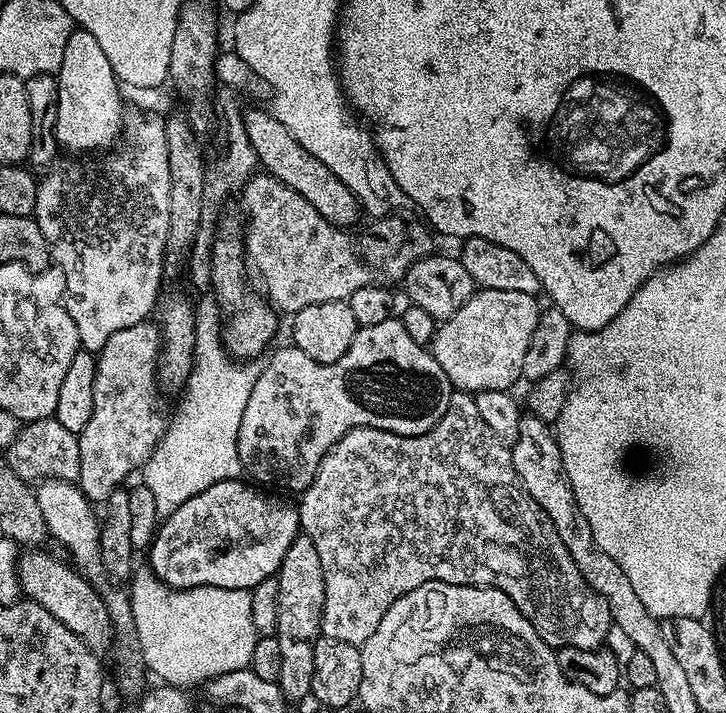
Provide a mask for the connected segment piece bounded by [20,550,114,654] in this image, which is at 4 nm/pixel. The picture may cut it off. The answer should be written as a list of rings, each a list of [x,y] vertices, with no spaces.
[[[44,550],[25,551],[20,557],[20,589],[27,599],[34,600],[46,610],[50,610],[50,614],[54,614],[54,618],[58,618],[58,622],[62,622],[62,626],[66,626],[71,632],[78,634],[78,638],[90,651],[97,654],[107,653],[114,643],[114,629],[110,622],[110,614],[106,614],[106,602],[103,595],[93,581],[85,580],[75,567],[65,564],[60,560],[55,560],[52,556],[47,556]]]

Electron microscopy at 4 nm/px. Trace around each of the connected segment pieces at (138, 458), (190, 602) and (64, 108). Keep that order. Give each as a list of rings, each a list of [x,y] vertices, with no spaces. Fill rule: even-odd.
[[[145,322],[126,326],[118,334],[110,334],[106,346],[96,356],[96,374],[94,376],[94,414],[86,422],[86,430],[79,432],[80,467],[79,486],[86,499],[93,505],[100,506],[110,498],[114,490],[125,483],[123,481],[131,472],[139,473],[144,463],[152,457],[160,445],[166,431],[166,418],[160,409],[161,393],[156,382],[156,360],[160,356],[160,330],[155,323]]]
[[[136,570],[130,579],[130,595],[132,598],[132,609],[134,610],[134,626],[136,627],[136,641],[140,643],[140,653],[144,659],[145,669],[157,676],[157,681],[163,682],[168,686],[189,686],[188,684],[199,685],[214,676],[230,674],[230,670],[242,670],[249,667],[251,655],[254,654],[257,634],[254,630],[254,622],[250,618],[250,602],[252,601],[251,591],[247,588],[215,588],[207,584],[201,588],[169,588],[163,580],[160,580],[150,570]]]
[[[77,27],[66,41],[66,50],[62,53],[62,66],[55,73],[58,82],[58,118],[56,119],[56,143],[68,154],[96,154],[101,150],[108,150],[121,139],[124,126],[126,107],[120,101],[122,85],[116,79],[114,70],[110,66],[110,58],[106,58],[98,38],[90,34],[85,28]]]

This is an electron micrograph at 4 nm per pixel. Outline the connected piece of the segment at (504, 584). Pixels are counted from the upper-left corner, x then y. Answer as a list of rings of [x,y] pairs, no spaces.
[[[453,391],[452,399],[448,401],[448,409],[446,414],[442,414],[442,418],[432,427],[429,432],[423,432],[417,436],[399,436],[393,432],[386,430],[378,430],[377,428],[355,428],[350,430],[343,440],[337,442],[331,452],[327,452],[322,458],[322,462],[318,466],[318,474],[314,474],[314,482],[299,497],[298,511],[300,513],[300,526],[303,535],[310,538],[310,542],[314,542],[314,547],[318,550],[318,558],[322,558],[322,574],[324,575],[324,613],[320,619],[321,633],[330,638],[336,638],[338,642],[350,642],[351,644],[362,646],[370,638],[370,634],[374,634],[374,630],[378,630],[378,622],[386,614],[386,610],[390,607],[394,600],[399,596],[405,596],[410,590],[418,590],[418,586],[422,586],[426,582],[446,582],[447,584],[474,584],[477,586],[487,586],[489,588],[501,588],[503,592],[514,602],[514,606],[518,606],[520,613],[524,615],[530,622],[530,626],[534,626],[534,630],[538,630],[538,634],[545,642],[557,650],[564,647],[576,647],[582,651],[590,651],[599,649],[604,639],[608,636],[608,631],[613,631],[612,615],[610,614],[610,606],[606,606],[606,602],[600,596],[599,592],[595,592],[586,582],[586,578],[582,578],[582,574],[578,570],[578,566],[574,566],[574,558],[570,558],[570,550],[566,550],[566,546],[562,546],[562,538],[558,538],[558,530],[554,530],[554,522],[550,522],[550,518],[546,518],[546,510],[542,510],[542,506],[538,506],[538,502],[534,502],[534,498],[528,496],[528,491],[522,486],[522,482],[518,478],[518,474],[512,465],[512,450],[505,441],[500,440],[494,434],[494,430],[490,430],[490,426],[486,426],[486,421],[482,419],[482,414],[478,414],[478,406],[476,405],[475,395],[471,392]]]

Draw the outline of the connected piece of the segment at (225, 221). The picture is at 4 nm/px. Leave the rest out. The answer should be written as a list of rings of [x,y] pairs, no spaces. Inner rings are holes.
[[[228,214],[216,226],[212,240],[210,288],[221,309],[226,313],[226,323],[222,328],[224,347],[230,357],[241,362],[263,357],[269,351],[268,343],[276,336],[276,319],[278,319],[276,309],[267,300],[263,298],[255,300],[254,297],[248,296],[248,284],[244,281],[244,272],[246,276],[242,224]]]

